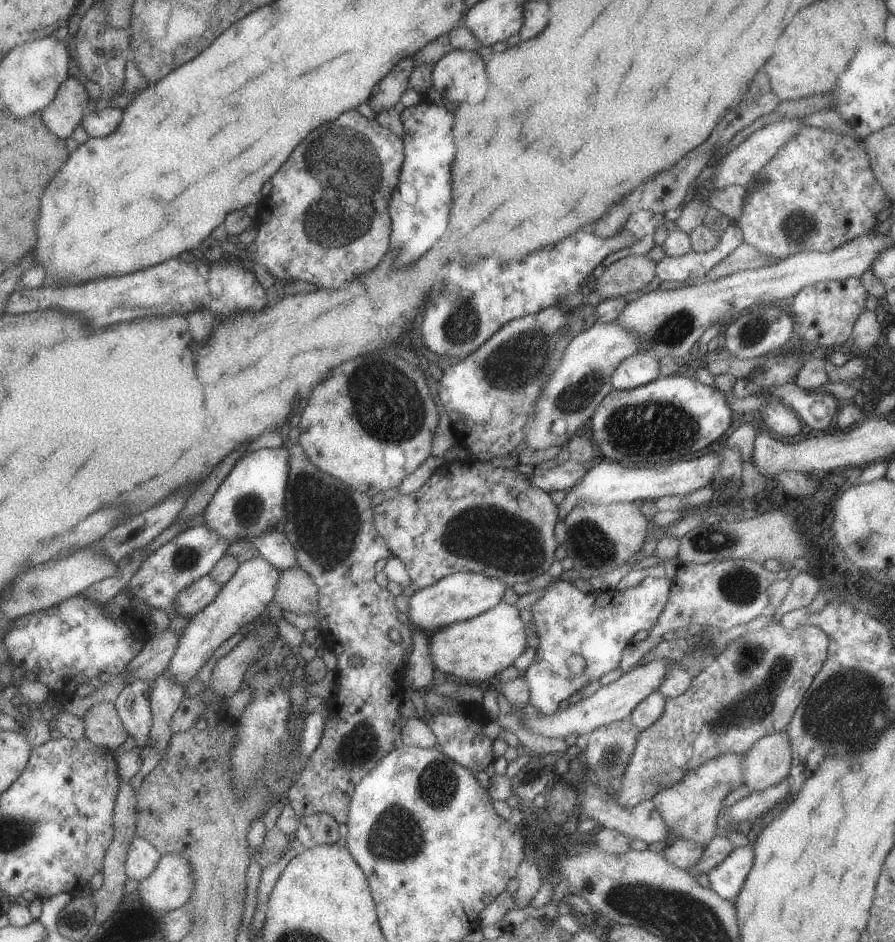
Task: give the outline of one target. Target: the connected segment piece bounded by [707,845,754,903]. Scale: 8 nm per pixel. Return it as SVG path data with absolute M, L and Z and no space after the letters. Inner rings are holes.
M752 846L734 848L707 876L710 888L717 896L734 902L744 878L753 866Z

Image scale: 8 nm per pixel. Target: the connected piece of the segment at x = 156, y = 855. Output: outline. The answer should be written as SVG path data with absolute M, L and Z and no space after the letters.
M134 836L127 849L124 862L124 871L127 878L140 883L156 869L162 854L144 838Z

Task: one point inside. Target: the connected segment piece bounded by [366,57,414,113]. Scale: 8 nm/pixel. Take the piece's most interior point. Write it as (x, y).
(384, 96)

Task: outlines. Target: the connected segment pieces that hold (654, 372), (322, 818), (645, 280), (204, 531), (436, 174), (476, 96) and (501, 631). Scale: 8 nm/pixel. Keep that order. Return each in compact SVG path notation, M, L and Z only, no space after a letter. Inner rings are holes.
M645 352L635 353L619 363L610 383L613 389L629 390L643 386L659 376L659 361Z
M315 813L299 819L294 836L306 849L317 845L332 845L339 840L338 822L328 814Z
M629 255L611 263L603 269L603 273L596 280L595 292L600 294L602 300L623 296L628 292L643 291L647 284L656 276L655 263L647 255Z
M203 525L185 528L140 562L139 568L128 580L129 594L143 600L150 608L159 608L170 616L177 592L207 575L225 554L227 545L228 542L224 538Z
M419 102L404 108L399 114L402 122L404 159L399 171L399 182L391 193L388 213L391 221L389 250L397 252L395 264L403 266L423 254L447 228L447 216L451 206L449 164L455 152L453 144L453 118L445 105Z
M450 49L431 67L432 87L446 104L483 100L487 74L479 52Z
M501 599L489 610L473 618L454 622L429 635L428 651L434 668L466 684L478 684L512 667L515 658L527 648L525 626L519 617L519 609Z

